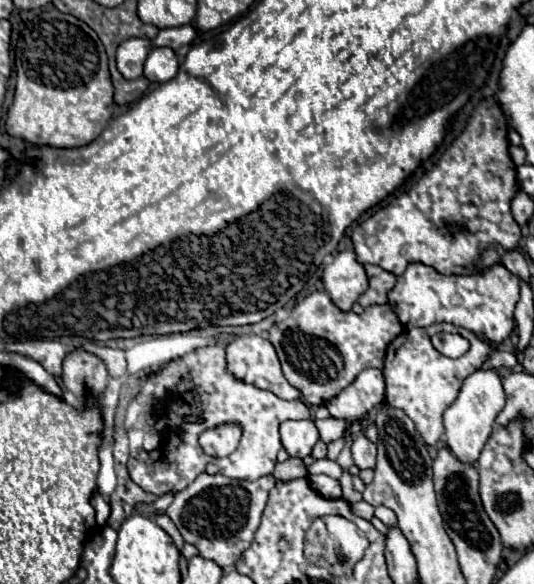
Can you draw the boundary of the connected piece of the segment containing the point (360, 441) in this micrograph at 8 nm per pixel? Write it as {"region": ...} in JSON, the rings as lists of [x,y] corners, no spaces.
{"region":[[[363,434],[355,436],[351,450],[353,450],[353,462],[357,468],[361,468],[361,470],[375,468],[375,454],[377,454],[375,444],[369,442]]]}

